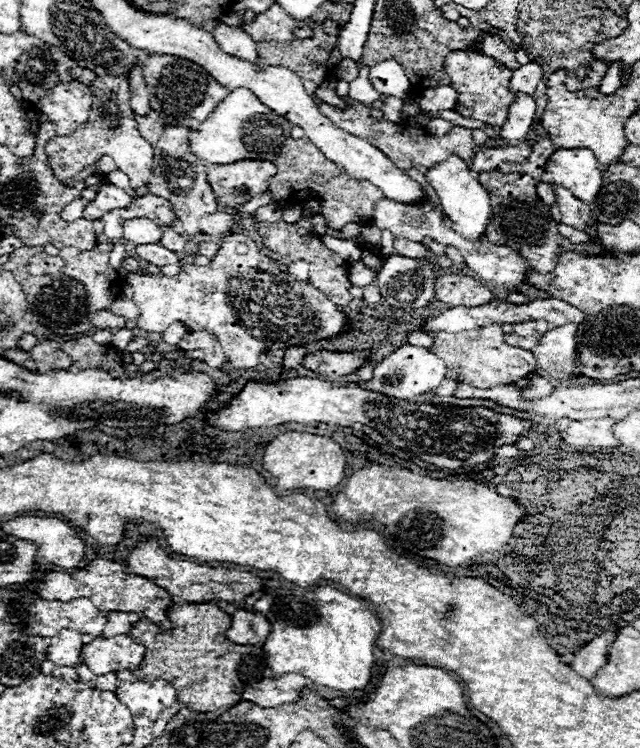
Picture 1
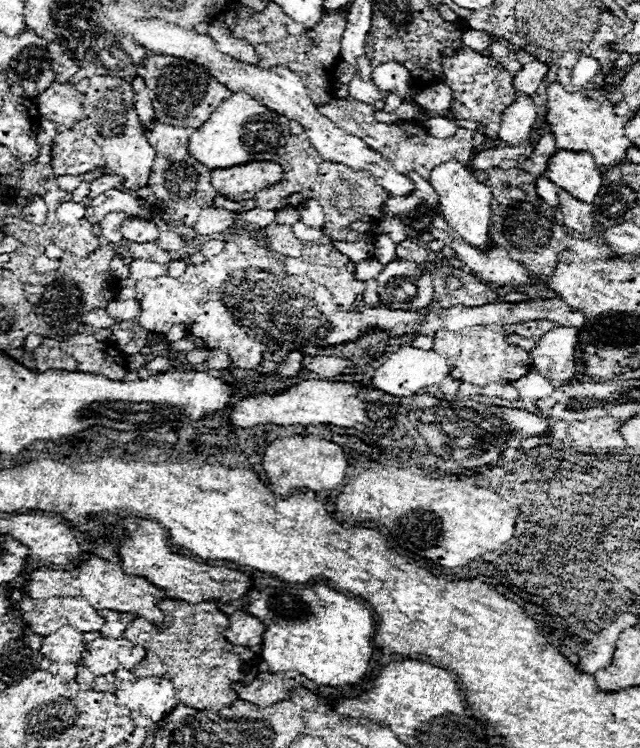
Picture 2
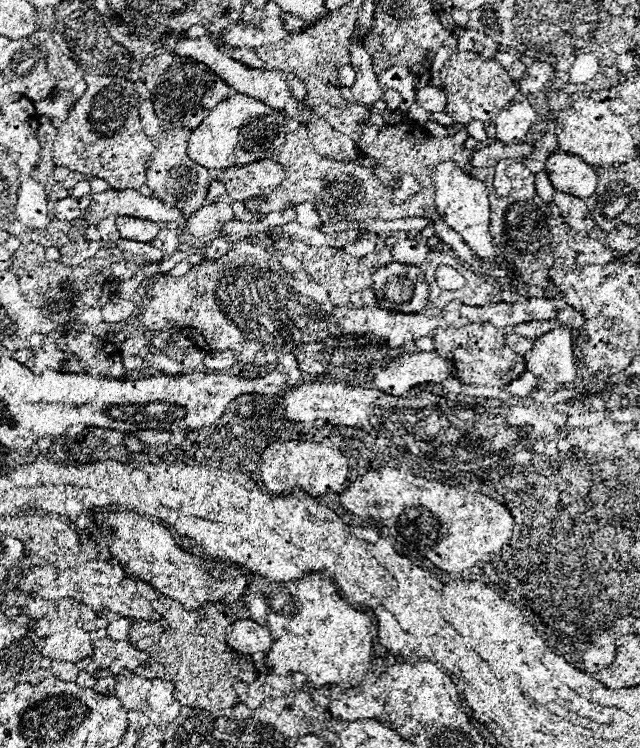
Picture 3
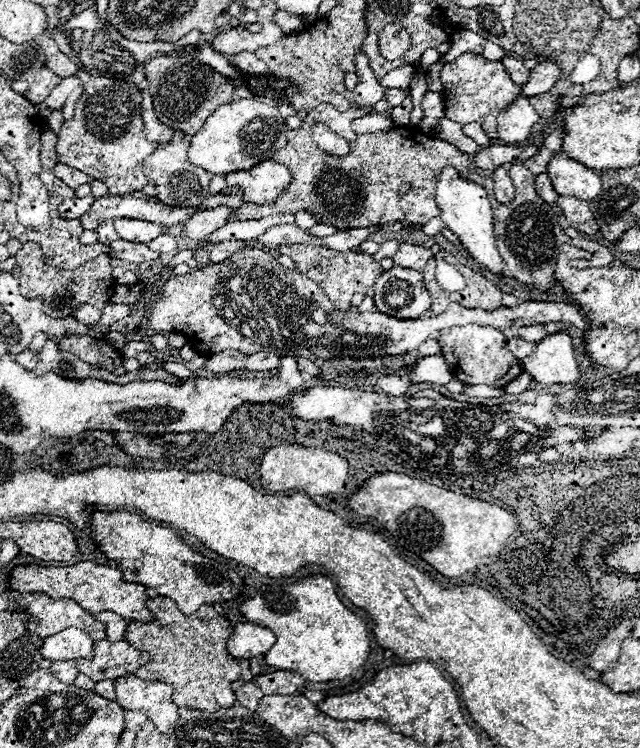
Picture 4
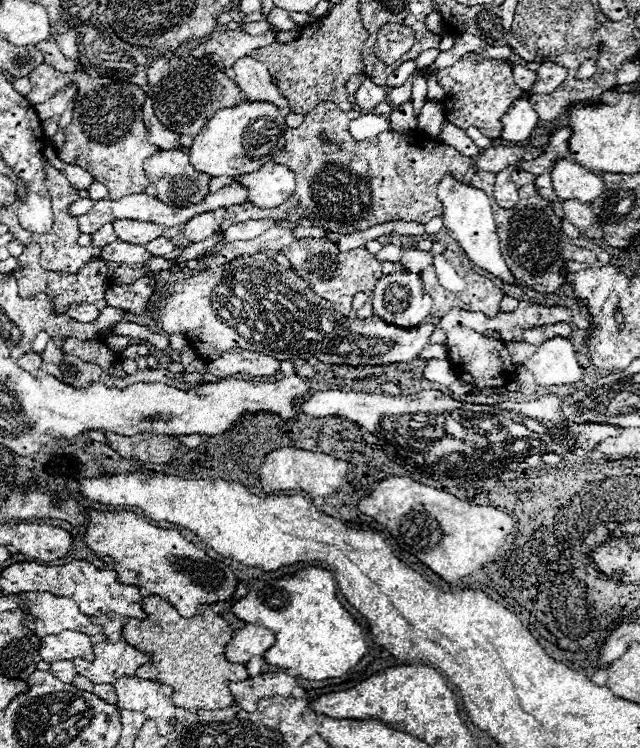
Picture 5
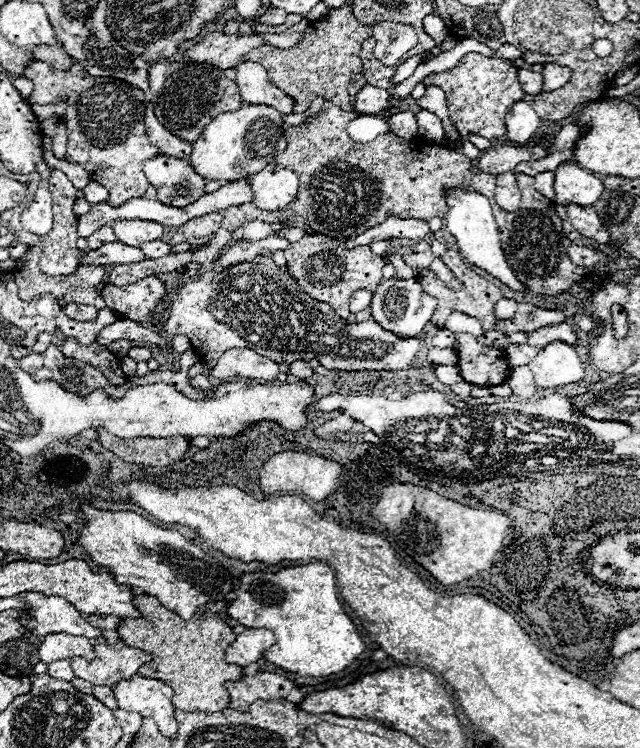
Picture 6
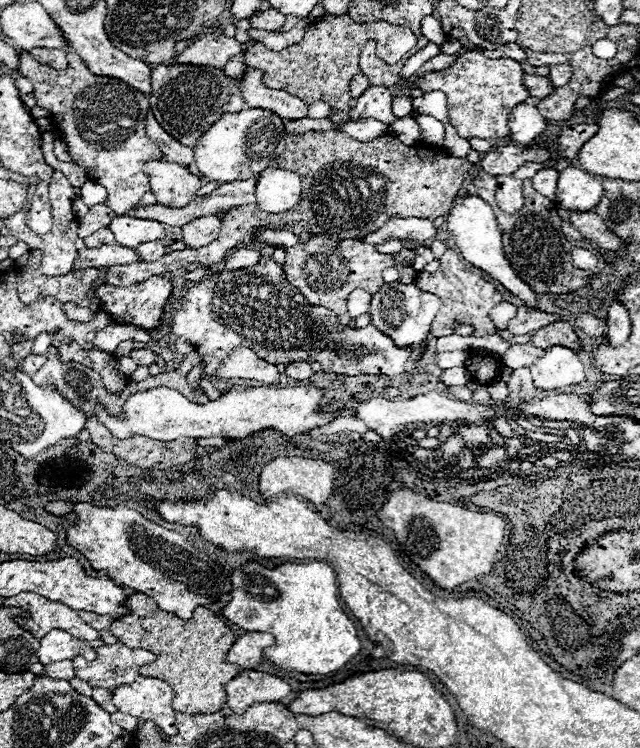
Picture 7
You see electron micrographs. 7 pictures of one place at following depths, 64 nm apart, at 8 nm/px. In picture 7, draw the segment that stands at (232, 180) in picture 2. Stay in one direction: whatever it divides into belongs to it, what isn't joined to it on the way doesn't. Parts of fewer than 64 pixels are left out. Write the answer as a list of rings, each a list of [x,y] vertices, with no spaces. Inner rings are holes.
[[[272,168],[264,170],[258,178],[256,188],[256,202],[264,212],[270,214],[284,214],[296,208],[302,202],[302,180],[298,174]]]

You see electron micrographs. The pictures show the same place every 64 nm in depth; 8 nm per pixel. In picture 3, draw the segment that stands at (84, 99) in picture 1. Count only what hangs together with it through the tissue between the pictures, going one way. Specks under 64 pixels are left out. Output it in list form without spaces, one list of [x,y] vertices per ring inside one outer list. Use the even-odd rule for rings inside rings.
[[[66,92],[48,96],[40,102],[36,102],[36,110],[40,114],[44,114],[52,122],[52,126],[56,126],[56,128],[60,128],[66,122],[68,106],[70,106],[70,94],[66,94]]]

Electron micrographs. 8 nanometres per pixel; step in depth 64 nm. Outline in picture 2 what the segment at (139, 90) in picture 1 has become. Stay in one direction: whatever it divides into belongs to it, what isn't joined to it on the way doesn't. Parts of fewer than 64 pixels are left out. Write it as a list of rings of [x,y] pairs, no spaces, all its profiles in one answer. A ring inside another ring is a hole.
[[[140,76],[134,78],[132,90],[136,94],[136,112],[138,112],[138,118],[140,118],[144,128],[150,128],[156,122],[156,114],[154,114],[154,108],[152,108],[152,100],[148,96],[148,88],[146,88],[146,84],[144,84],[144,80]]]

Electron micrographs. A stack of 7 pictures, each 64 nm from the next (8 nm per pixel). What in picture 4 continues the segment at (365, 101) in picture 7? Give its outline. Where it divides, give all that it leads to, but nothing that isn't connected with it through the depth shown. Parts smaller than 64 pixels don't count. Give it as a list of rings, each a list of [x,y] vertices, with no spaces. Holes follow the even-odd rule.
[[[360,52],[356,56],[356,66],[358,66],[358,84],[352,90],[356,104],[358,106],[374,106],[378,100],[384,98],[384,88],[380,86],[380,82],[374,78],[374,72],[368,68],[366,56]]]

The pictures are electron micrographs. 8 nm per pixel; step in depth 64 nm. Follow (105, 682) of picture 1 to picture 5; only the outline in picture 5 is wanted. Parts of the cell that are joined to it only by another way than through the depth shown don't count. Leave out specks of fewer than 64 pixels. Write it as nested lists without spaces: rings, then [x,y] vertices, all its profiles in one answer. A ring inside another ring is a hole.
[[[96,684],[92,690],[98,698],[110,702],[110,704],[116,704],[116,694],[114,694],[114,688],[112,684]]]

